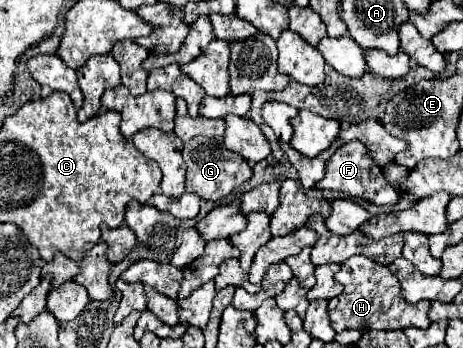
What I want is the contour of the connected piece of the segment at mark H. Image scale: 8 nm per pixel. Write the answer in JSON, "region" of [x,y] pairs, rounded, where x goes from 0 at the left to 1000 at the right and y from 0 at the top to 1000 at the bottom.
{"region":[[[765,733],[739,773],[726,784],[726,807],[743,819],[743,842],[734,853],[713,859],[708,899],[721,934],[721,951],[743,945],[773,945],[773,951],[803,951],[803,945],[877,945],[877,940],[924,940],[933,922],[924,911],[929,865],[907,865],[898,876],[877,871],[868,859],[868,825],[847,779],[834,761],[808,756],[790,733]]]}

